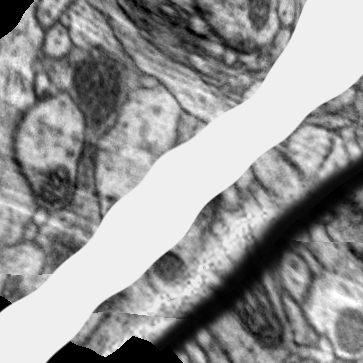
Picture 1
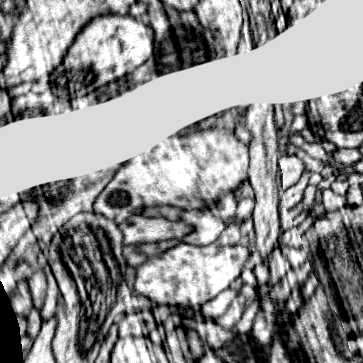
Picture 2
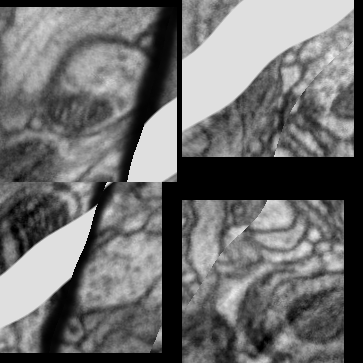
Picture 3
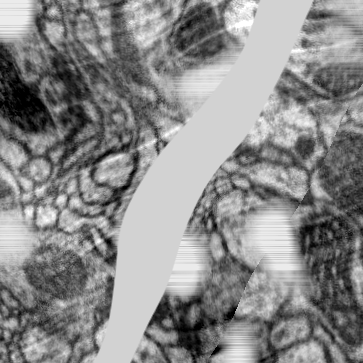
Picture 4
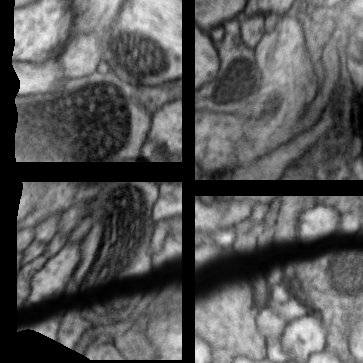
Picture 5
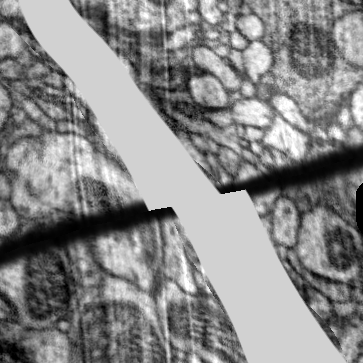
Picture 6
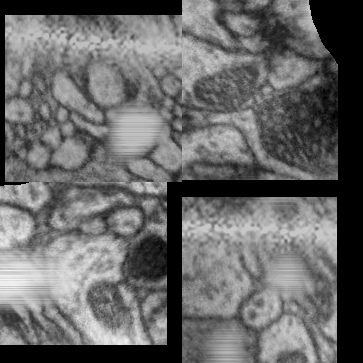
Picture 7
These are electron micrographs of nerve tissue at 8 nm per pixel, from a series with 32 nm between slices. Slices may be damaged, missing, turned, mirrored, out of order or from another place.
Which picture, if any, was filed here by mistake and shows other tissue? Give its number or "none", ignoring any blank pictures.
none

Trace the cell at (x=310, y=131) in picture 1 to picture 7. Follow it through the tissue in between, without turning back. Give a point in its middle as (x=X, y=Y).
(x=105, y=87)

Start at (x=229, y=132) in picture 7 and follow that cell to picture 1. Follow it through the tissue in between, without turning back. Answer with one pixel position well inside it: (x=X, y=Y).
(x=134, y=159)

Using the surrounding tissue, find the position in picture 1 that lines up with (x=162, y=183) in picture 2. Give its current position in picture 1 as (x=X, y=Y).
(x=134, y=175)

